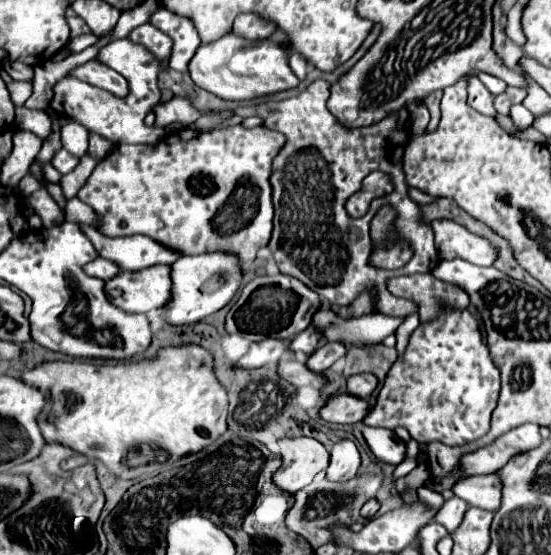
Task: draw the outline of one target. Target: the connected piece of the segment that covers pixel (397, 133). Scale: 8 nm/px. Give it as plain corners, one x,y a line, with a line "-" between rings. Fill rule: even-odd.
315,80
311,82
301,94
287,98
287,100
269,100
261,102
255,106
239,106
235,114
239,116
261,116
265,120
265,126
271,130
277,130
287,136
287,144
281,148
281,152
273,160
273,174
271,174
271,186
273,186
273,204
275,204
275,218
273,218
273,236
269,242
269,250
273,252
273,258
283,274
289,274
303,284
307,284
313,292
321,296
323,302
327,304
337,304
337,306
349,306
363,290
379,292
379,304
375,304
377,312
383,312
385,316
409,316
411,312
417,310
417,306
411,300
405,298
395,298
387,290
387,280
393,276
403,276
403,274
417,274
417,272
431,272
439,264
439,254
433,242
433,230
427,222
423,222
421,208
417,202
409,198
409,186
405,182
405,172
403,172
403,152
407,148
407,140
411,136
407,124
399,122
397,114
391,114
383,118
381,122
367,126
367,128
343,128
335,116
327,110
325,102
329,98
329,88
331,84
327,80
-
381,170
393,176
395,190
391,196
381,196
373,200
373,208
369,208
365,218
351,218
345,210
345,202
351,194
355,194
361,188
363,178
373,172
-
391,204
399,212
399,234
413,244
413,258
409,260
407,266
399,270
377,270
369,266
369,256
371,256
371,238
369,238
369,222
373,214
379,210
379,206

